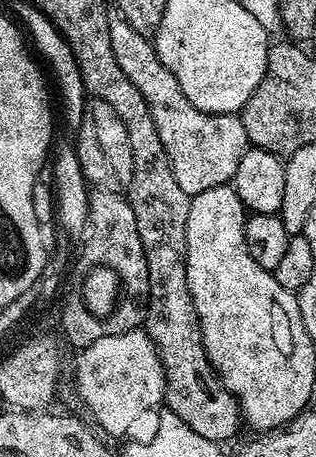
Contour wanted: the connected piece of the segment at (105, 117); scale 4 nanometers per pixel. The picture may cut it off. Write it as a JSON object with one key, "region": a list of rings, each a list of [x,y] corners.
{"region":[[[93,98],[86,103],[75,147],[82,173],[95,190],[127,192],[134,177],[134,153],[130,149],[130,137],[126,137],[126,125],[122,125],[122,117],[118,117],[106,101]]]}

